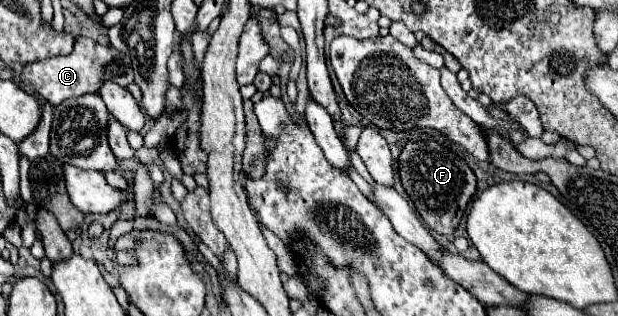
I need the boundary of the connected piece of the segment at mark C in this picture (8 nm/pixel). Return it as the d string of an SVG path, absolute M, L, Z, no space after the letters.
M80 36L76 40L72 54L52 56L52 58L28 64L22 74L22 80L34 84L38 88L40 96L50 100L50 104L54 104L54 106L62 104L68 98L78 98L78 96L94 92L100 84L100 78L112 80L120 86L130 84L132 82L132 60L110 46L100 46L100 44L92 42L86 36Z

